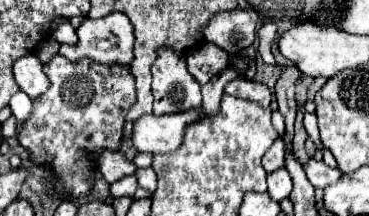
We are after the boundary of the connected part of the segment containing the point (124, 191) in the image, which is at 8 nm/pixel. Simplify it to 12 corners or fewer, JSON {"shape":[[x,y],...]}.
{"shape":[[134,175],[110,185],[114,197],[134,197],[138,183]]}

